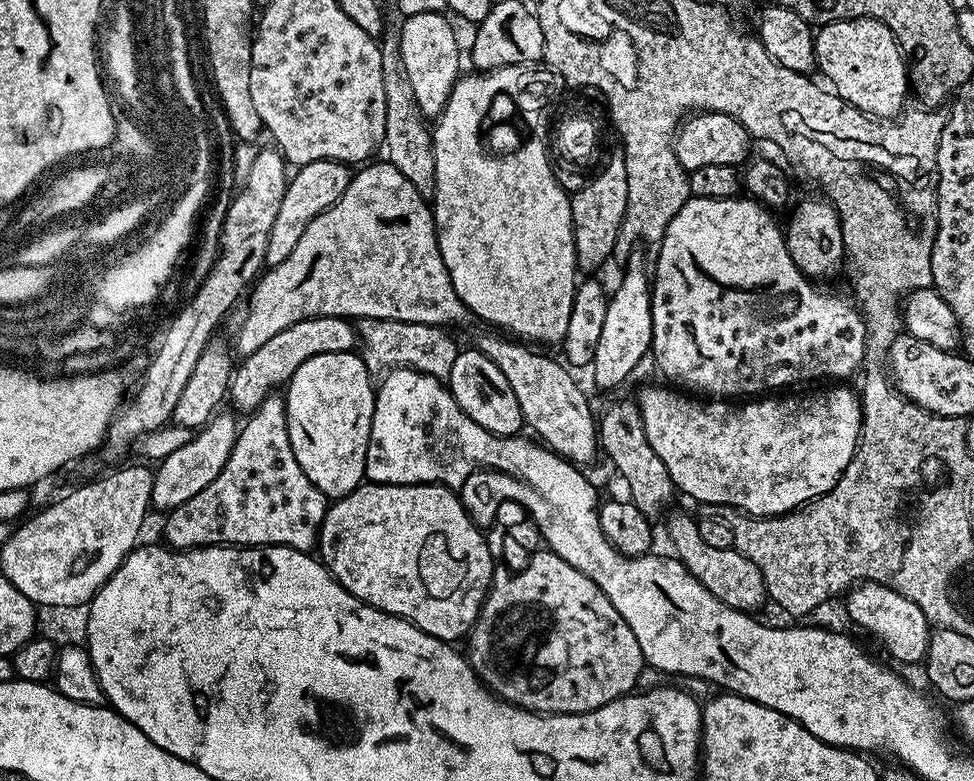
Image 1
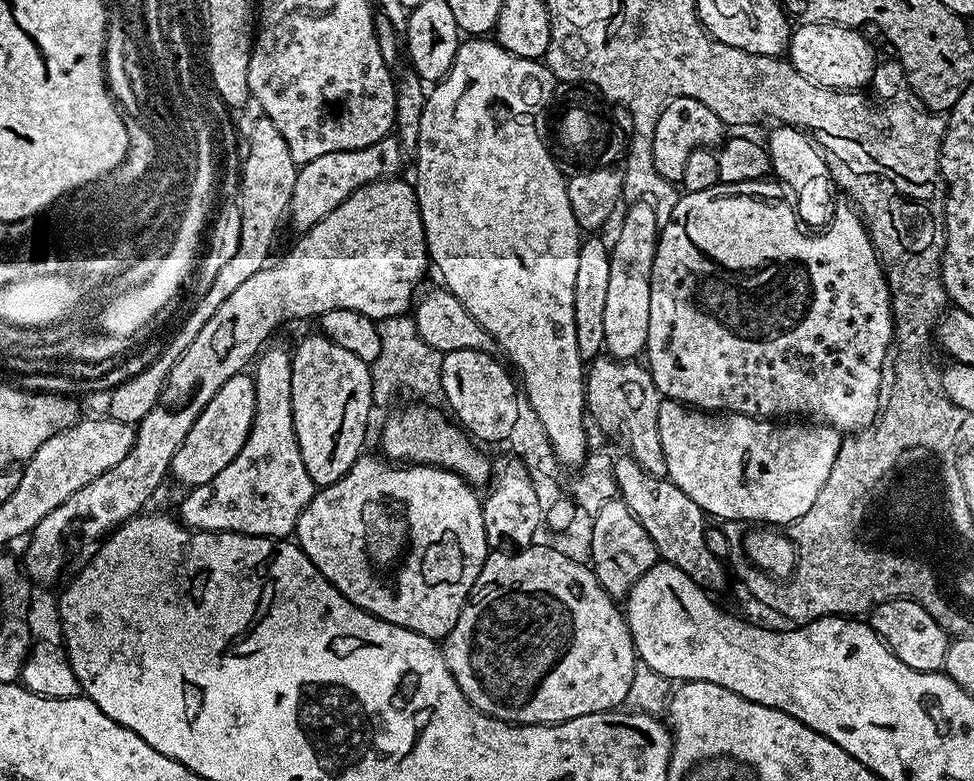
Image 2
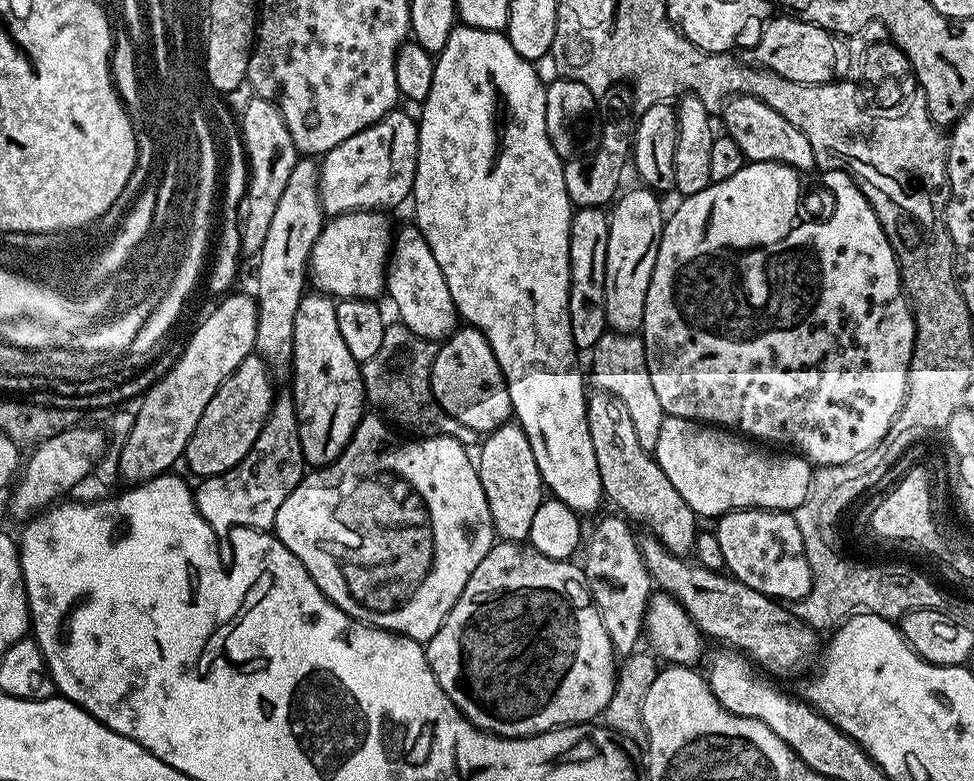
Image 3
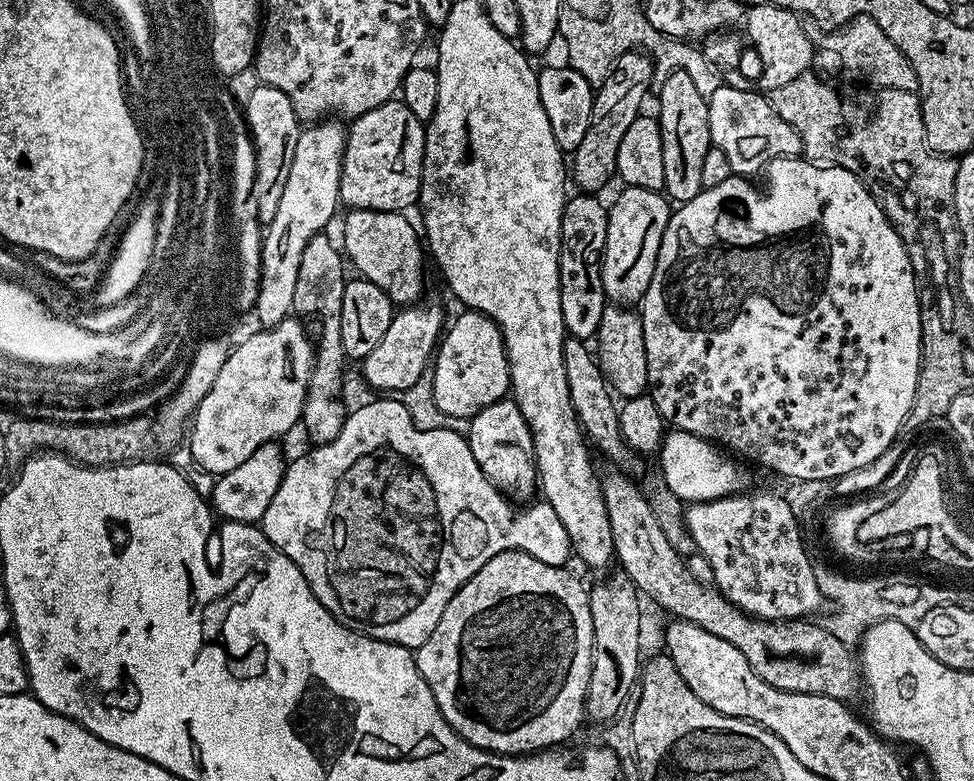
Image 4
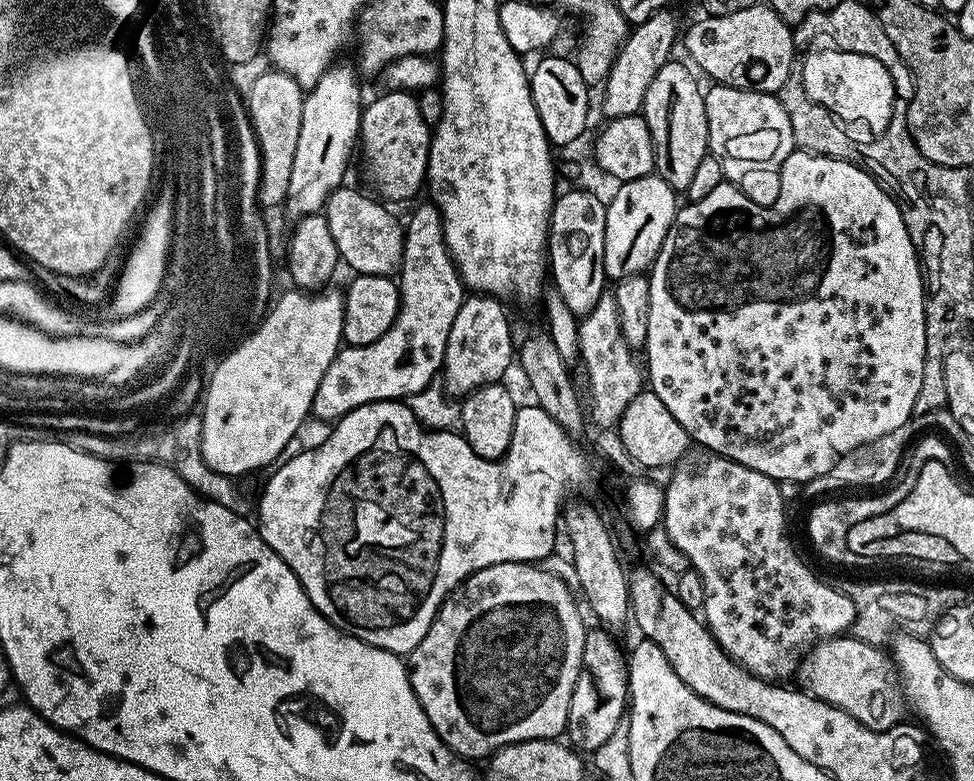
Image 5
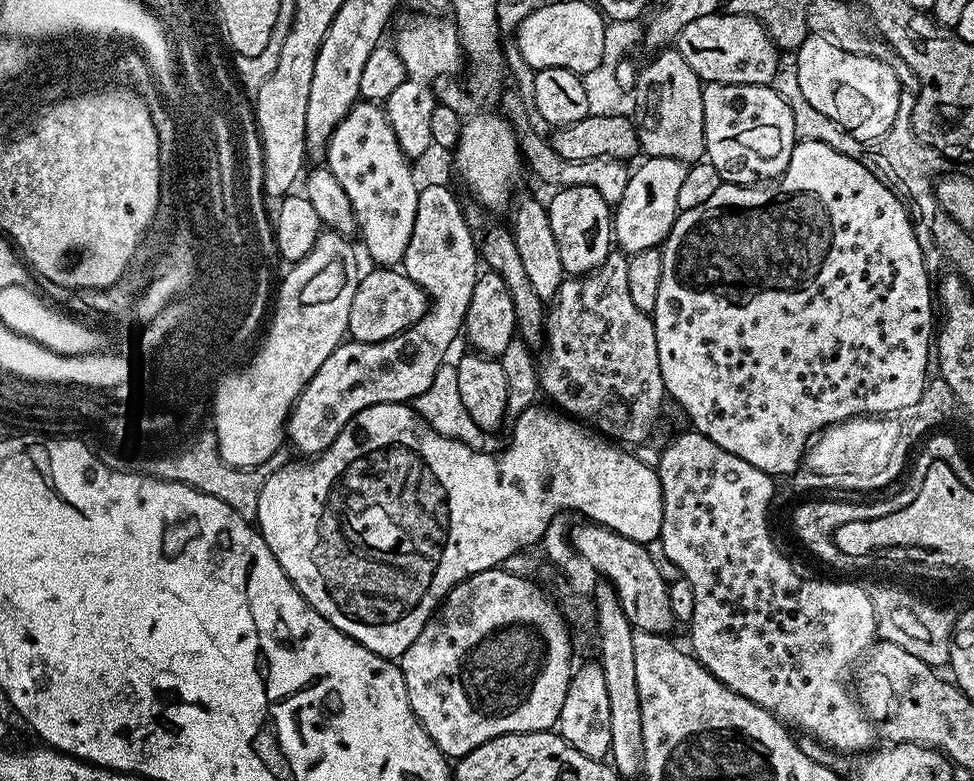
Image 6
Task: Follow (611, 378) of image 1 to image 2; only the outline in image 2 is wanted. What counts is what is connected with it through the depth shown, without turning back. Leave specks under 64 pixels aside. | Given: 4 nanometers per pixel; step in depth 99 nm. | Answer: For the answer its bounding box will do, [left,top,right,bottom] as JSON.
[604,201,658,361]

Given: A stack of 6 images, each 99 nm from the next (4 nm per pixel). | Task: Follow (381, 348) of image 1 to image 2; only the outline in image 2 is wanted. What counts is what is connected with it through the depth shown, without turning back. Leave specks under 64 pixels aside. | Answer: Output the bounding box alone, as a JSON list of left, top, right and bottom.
[370,315,441,405]

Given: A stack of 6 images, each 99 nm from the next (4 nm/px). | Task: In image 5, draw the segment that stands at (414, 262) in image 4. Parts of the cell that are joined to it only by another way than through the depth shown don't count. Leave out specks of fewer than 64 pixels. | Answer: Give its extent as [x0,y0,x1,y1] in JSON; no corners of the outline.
[324,184,404,276]

